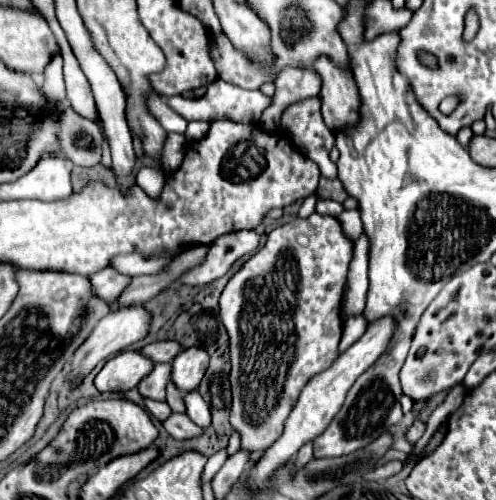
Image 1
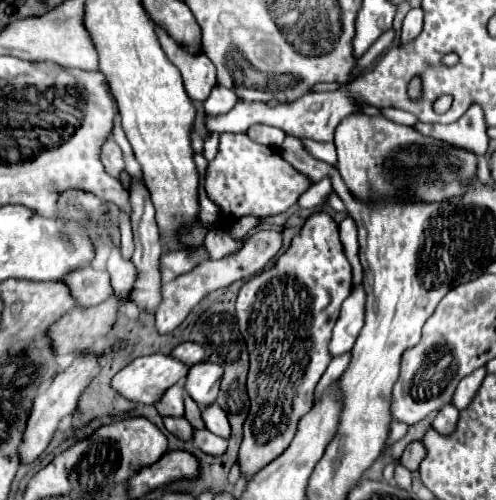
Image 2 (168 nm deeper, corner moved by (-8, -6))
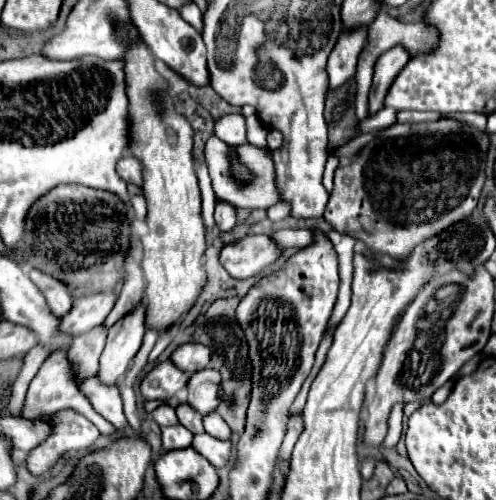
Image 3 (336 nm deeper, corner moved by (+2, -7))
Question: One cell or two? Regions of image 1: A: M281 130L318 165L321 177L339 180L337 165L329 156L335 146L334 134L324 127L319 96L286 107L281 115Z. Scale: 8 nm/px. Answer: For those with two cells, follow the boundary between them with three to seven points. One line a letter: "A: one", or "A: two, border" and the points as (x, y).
A: one

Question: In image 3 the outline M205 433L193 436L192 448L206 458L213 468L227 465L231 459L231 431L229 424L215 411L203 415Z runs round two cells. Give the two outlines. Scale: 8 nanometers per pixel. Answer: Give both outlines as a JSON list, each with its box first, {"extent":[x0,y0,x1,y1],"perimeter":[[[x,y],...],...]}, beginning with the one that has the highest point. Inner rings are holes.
[{"extent":[203,411,231,441],"perimeter":[[[215,411],[203,415],[203,428],[205,433],[213,436],[213,438],[217,438],[217,440],[226,441],[231,438],[229,424],[226,424],[226,421]]]},{"extent":[192,433,231,469],"perimeter":[[[207,433],[193,436],[192,448],[196,449],[202,457],[206,458],[213,468],[217,469],[227,465],[231,459],[231,444],[229,440],[217,440]]]}]

